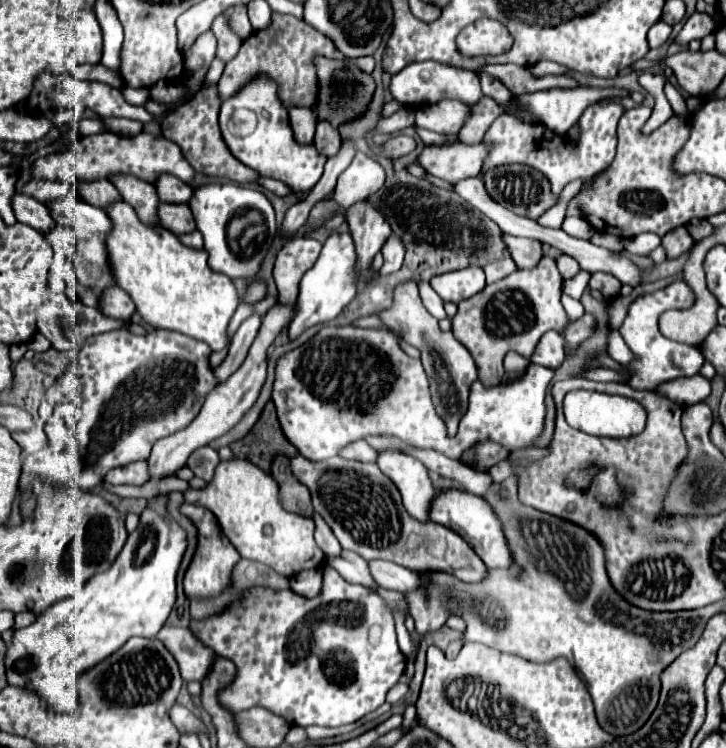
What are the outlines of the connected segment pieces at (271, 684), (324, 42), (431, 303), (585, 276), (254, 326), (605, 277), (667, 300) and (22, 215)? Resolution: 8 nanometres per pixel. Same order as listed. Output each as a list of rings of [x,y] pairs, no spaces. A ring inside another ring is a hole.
[[[330,567],[324,569],[324,587],[322,587],[320,595],[314,597],[314,599],[302,599],[296,593],[292,593],[290,589],[288,591],[270,591],[270,589],[264,589],[264,587],[256,587],[256,589],[250,589],[250,593],[246,593],[246,599],[242,603],[236,603],[234,607],[230,607],[228,611],[224,611],[218,617],[212,617],[212,619],[206,619],[206,621],[200,621],[200,623],[192,621],[190,629],[194,631],[194,635],[198,639],[202,639],[206,645],[210,645],[210,649],[214,649],[220,657],[226,657],[226,659],[234,661],[234,665],[238,669],[236,681],[230,687],[226,687],[224,691],[220,691],[220,701],[226,709],[230,709],[232,713],[238,713],[238,711],[260,705],[260,707],[272,711],[274,715],[284,717],[291,726],[325,728],[354,723],[360,717],[376,711],[386,701],[388,691],[398,683],[398,679],[404,675],[404,669],[406,669],[406,657],[402,655],[402,651],[398,649],[398,643],[396,643],[394,617],[386,609],[384,601],[376,593],[372,593],[370,589],[366,589],[362,585],[348,583],[336,569],[330,569]]]
[[[274,13],[270,27],[252,33],[240,47],[240,53],[226,65],[218,81],[220,101],[226,101],[232,95],[236,95],[244,85],[248,85],[248,81],[254,81],[254,75],[268,75],[278,85],[278,97],[284,107],[312,107],[318,91],[316,69],[312,65],[314,55],[338,57],[338,59],[344,57],[328,41],[328,37],[318,33],[306,21],[296,19],[292,15]]]
[[[422,281],[420,285],[420,297],[424,301],[424,307],[436,317],[436,319],[444,319],[446,317],[446,311],[444,311],[444,301],[440,299],[440,295],[426,283]]]
[[[580,271],[574,279],[564,281],[564,293],[574,297],[574,299],[580,299],[584,289],[586,289],[586,285],[588,285],[588,281],[590,281],[590,273],[588,271]]]
[[[252,315],[248,317],[240,327],[238,331],[234,333],[232,337],[232,343],[230,343],[230,351],[226,355],[226,359],[214,369],[214,375],[218,379],[218,383],[224,383],[244,361],[254,337],[258,335],[258,329],[260,329],[260,323],[262,323],[262,317],[260,315]]]
[[[596,271],[592,273],[592,289],[598,289],[604,293],[604,297],[614,297],[618,295],[618,289],[620,289],[620,283],[614,279],[614,275],[608,275],[608,273],[602,273],[602,271]]]
[[[674,281],[664,289],[658,289],[654,293],[642,295],[638,297],[630,307],[628,307],[628,315],[620,327],[620,335],[624,337],[626,345],[630,347],[630,351],[634,353],[634,361],[628,365],[620,365],[618,361],[614,361],[608,355],[594,355],[586,357],[586,365],[584,371],[594,369],[596,366],[607,367],[614,371],[624,371],[628,373],[626,381],[630,387],[634,389],[648,389],[654,391],[660,383],[668,381],[668,379],[678,379],[678,377],[692,377],[698,375],[702,365],[704,365],[704,357],[698,345],[688,345],[688,343],[680,343],[680,341],[672,341],[668,337],[664,337],[658,329],[658,317],[664,311],[670,309],[688,309],[690,305],[694,305],[694,293],[690,291],[690,287],[682,281]]]
[[[16,193],[12,197],[12,207],[14,207],[14,213],[16,213],[16,219],[20,223],[26,223],[34,229],[38,229],[40,233],[48,233],[54,229],[54,219],[50,217],[50,209],[46,209],[44,203],[40,201],[34,201],[34,197],[28,197],[28,195],[22,195],[22,193]]]

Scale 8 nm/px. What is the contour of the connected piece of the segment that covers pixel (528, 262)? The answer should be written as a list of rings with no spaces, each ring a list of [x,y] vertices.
[[[504,235],[504,241],[512,253],[512,259],[520,269],[534,269],[538,261],[544,257],[542,243],[532,241],[532,239],[522,239],[522,237],[510,237]]]

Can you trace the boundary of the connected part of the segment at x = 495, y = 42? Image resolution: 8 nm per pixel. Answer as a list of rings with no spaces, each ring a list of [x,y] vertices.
[[[484,17],[468,25],[456,43],[466,55],[498,55],[512,47],[512,37],[498,21]]]

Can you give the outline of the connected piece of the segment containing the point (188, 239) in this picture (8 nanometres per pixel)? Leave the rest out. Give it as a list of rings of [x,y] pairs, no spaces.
[[[194,231],[194,233],[188,233],[188,235],[178,235],[178,239],[188,245],[188,247],[194,247],[194,249],[202,249],[202,233],[200,231]]]

